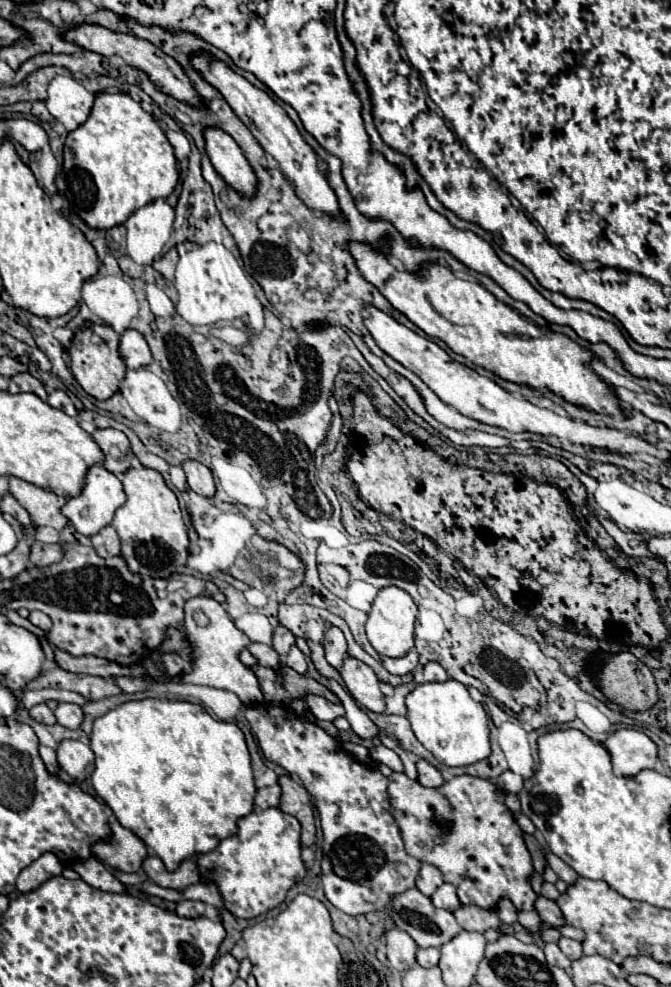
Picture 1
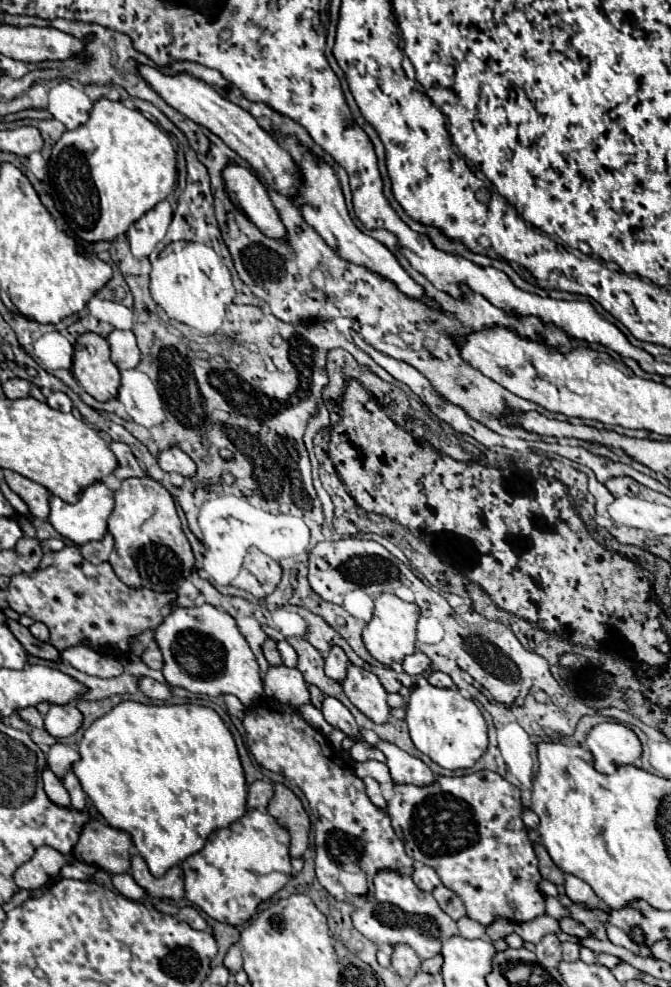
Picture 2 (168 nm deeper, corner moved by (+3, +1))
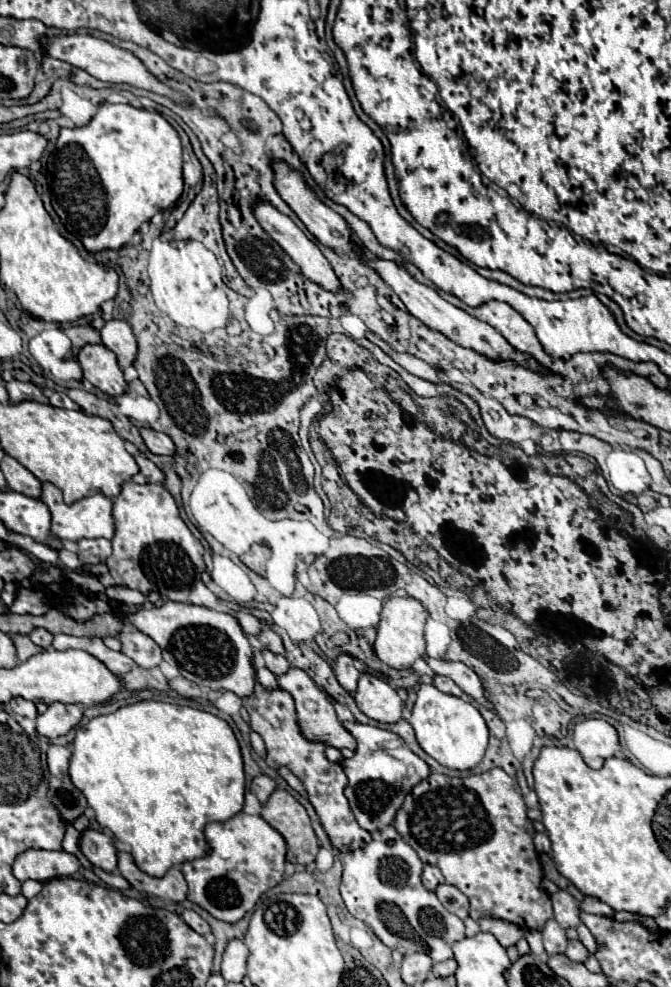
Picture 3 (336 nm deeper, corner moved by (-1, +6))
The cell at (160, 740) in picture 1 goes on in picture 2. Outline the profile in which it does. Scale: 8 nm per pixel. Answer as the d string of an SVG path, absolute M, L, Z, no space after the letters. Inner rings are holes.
M123 701L123 703L115 705L107 715L99 717L91 723L91 727L83 733L83 739L79 741L79 755L81 755L81 759L73 763L73 773L77 775L83 791L93 801L97 811L105 817L109 827L131 835L133 845L137 847L139 855L145 859L151 875L155 875L155 877L163 877L167 873L167 869L171 869L173 865L179 865L187 857L199 853L211 831L231 825L233 821L241 819L247 811L247 805L245 805L247 783L245 783L245 775L243 775L243 767L239 761L239 753L237 753L233 735L227 729L227 725L221 721L221 717L209 707L199 707L199 705L191 705L191 703L187 703L187 705L141 705L135 701Z

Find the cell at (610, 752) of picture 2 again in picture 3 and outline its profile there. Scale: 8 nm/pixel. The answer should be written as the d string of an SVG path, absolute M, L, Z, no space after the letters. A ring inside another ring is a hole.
M585 718L577 722L573 742L591 768L601 768L607 758L621 750L617 730L601 718Z

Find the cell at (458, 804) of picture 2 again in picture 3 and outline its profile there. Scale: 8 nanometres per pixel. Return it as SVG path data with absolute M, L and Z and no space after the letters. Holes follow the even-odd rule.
M491 768L483 774L465 778L449 778L443 774L431 774L419 782L405 798L403 806L395 814L393 822L399 836L417 852L423 864L435 864L441 868L445 882L457 886L471 902L469 916L501 918L517 924L519 928L541 930L543 924L553 918L549 896L541 890L541 862L533 846L533 822L527 818L527 806L521 796L521 788L515 778L505 770Z

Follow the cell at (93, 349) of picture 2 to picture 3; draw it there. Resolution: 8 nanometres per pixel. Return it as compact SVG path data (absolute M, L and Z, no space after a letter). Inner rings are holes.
M85 344L77 356L83 378L87 378L101 392L117 398L125 392L127 382L123 380L123 372L117 366L117 356L105 344Z

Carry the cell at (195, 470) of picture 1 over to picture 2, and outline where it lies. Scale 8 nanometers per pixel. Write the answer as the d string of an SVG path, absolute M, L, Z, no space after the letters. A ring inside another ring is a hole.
M169 447L169 449L159 451L157 463L159 463L159 467L163 471L169 471L169 473L177 471L183 477L195 475L195 463L193 463L193 459L187 453L183 453L179 447Z

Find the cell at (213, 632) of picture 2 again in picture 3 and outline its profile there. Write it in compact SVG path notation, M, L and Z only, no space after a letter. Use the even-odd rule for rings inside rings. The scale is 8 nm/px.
M167 600L161 608L143 608L125 620L153 638L159 644L163 658L175 666L181 676L195 682L197 686L211 690L231 690L239 698L253 694L257 674L253 668L251 644L235 616L205 606Z

